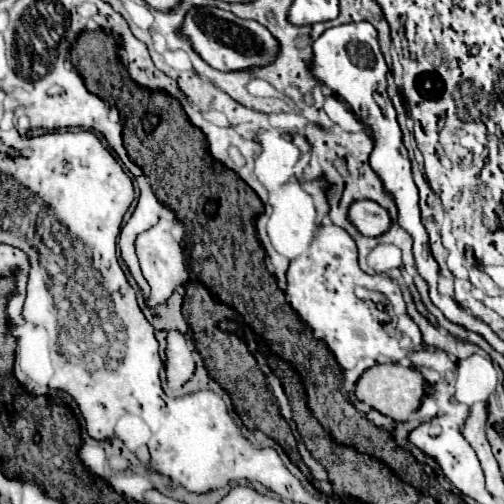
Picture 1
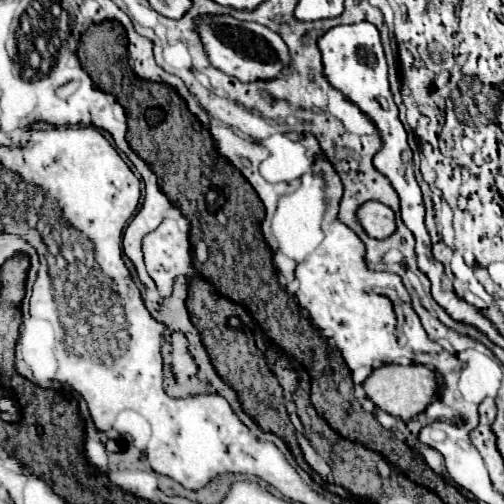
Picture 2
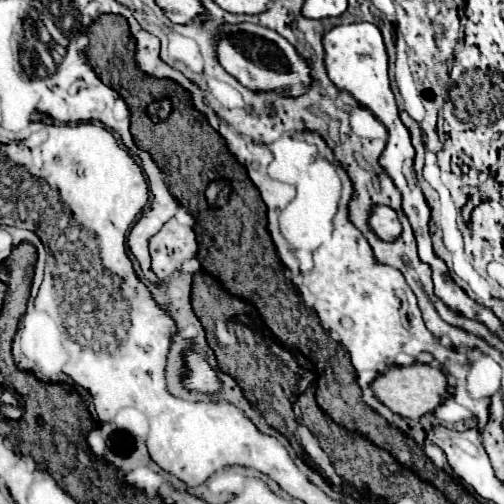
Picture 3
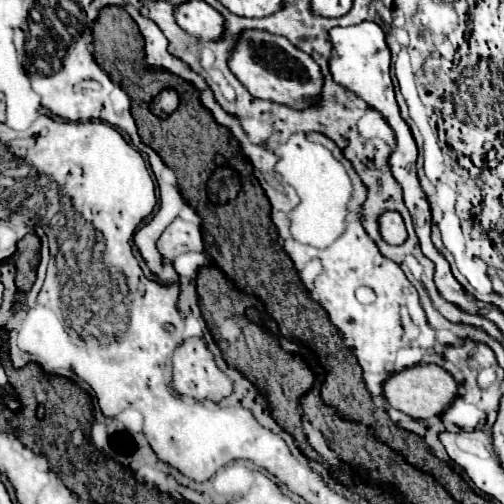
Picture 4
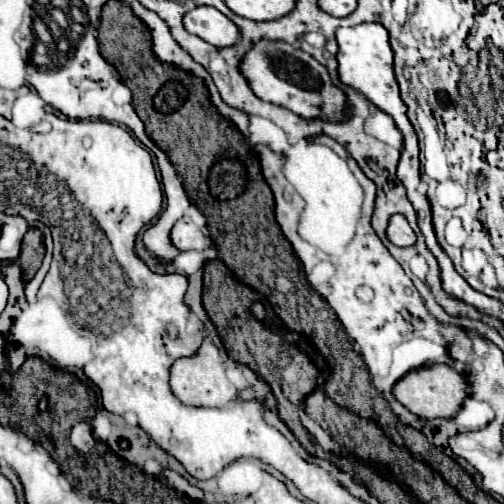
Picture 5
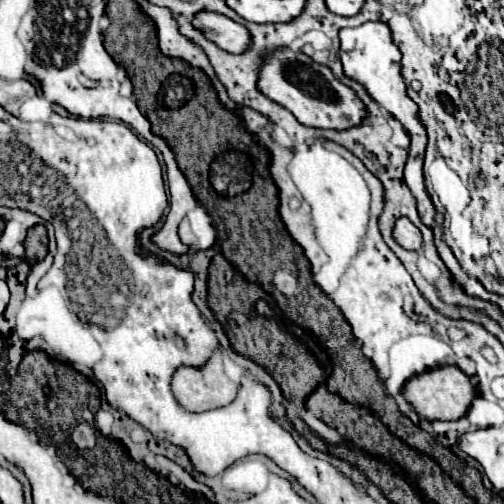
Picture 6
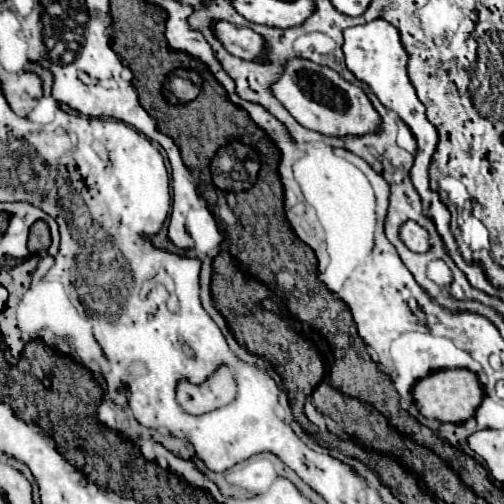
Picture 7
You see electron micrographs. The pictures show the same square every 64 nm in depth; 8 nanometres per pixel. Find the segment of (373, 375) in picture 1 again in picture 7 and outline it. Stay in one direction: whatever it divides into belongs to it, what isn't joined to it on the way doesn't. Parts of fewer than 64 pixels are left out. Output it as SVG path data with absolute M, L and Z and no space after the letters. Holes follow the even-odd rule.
M450 368L450 370L432 372L432 374L424 376L424 380L416 380L412 396L424 418L458 424L458 422L464 422L474 416L476 408L480 406L480 402L484 398L484 392L482 392L482 386L474 372L464 370L464 368Z

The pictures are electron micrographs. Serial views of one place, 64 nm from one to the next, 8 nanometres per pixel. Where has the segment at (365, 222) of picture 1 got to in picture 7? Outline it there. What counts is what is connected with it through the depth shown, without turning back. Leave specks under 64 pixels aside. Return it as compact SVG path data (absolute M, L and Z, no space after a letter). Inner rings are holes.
M406 220L400 226L400 240L412 252L426 252L430 248L430 244L428 244L428 232L422 226L418 226L416 222L412 222L412 220Z

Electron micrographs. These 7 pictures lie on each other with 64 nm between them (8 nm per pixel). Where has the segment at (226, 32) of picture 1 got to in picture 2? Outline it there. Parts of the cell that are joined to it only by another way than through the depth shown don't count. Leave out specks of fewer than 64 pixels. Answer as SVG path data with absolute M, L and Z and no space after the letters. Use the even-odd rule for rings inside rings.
M204 14L198 16L194 24L210 64L228 76L236 76L242 82L276 78L290 64L290 54L280 34L258 22L242 22L226 14Z

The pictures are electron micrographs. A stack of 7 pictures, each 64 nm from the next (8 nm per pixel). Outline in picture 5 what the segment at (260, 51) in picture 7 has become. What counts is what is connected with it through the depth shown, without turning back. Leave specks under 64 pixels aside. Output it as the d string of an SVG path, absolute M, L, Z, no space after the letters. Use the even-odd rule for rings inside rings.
M196 6L196 8L188 10L184 14L182 22L190 34L194 34L218 48L232 46L240 38L236 24L232 24L222 12L218 12L212 6Z

